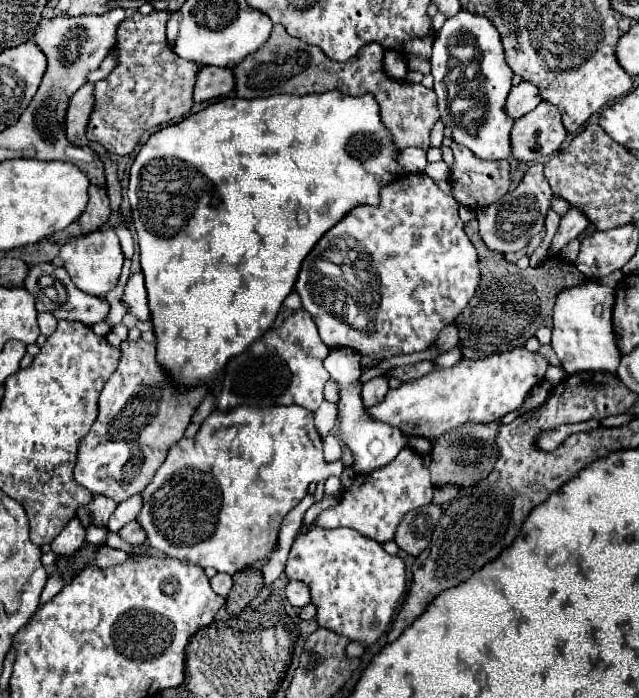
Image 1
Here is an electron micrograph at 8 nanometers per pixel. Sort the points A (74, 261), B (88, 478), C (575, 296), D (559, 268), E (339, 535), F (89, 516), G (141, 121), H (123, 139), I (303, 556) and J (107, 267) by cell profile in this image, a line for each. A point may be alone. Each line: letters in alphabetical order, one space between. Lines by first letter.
A J
B
C
D
E I
F
G H

